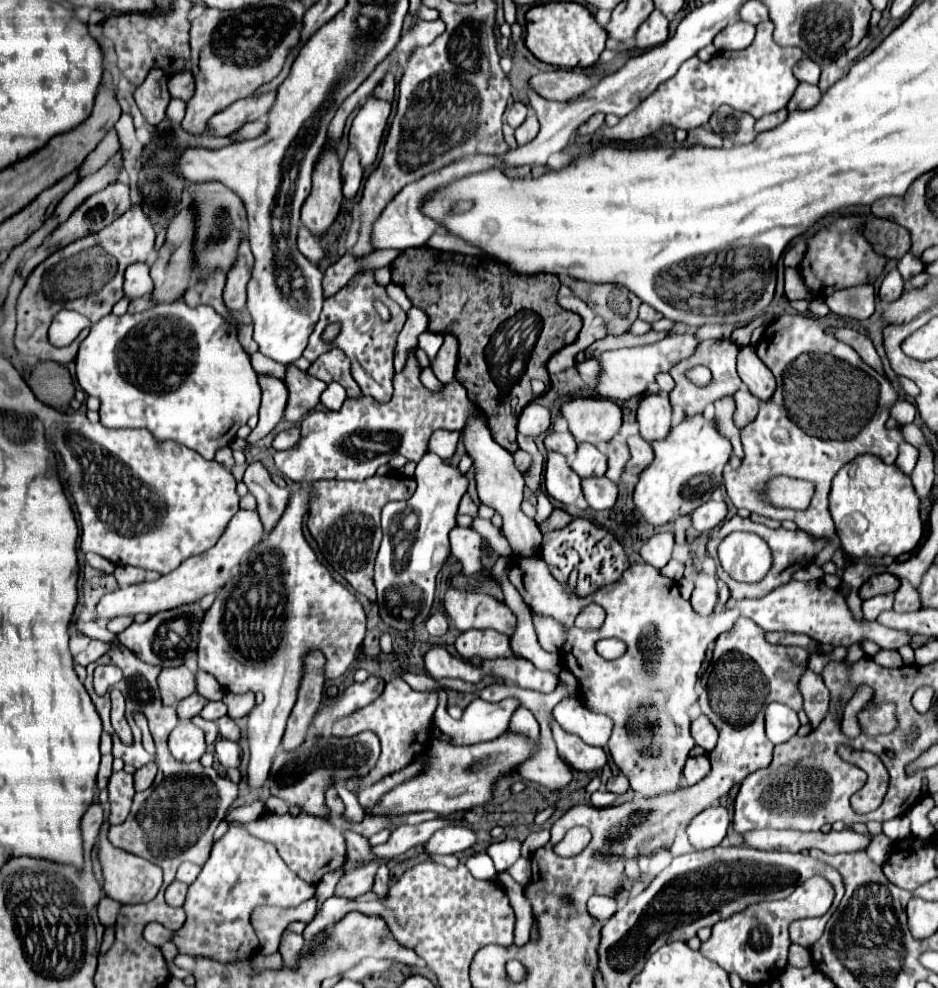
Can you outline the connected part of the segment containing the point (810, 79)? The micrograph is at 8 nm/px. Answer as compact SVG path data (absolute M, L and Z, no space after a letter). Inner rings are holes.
M805 57L805 59L801 59L801 63L795 65L793 73L795 73L795 77L797 77L799 81L803 81L803 83L811 83L811 85L817 85L819 75L821 75L821 69L819 69L819 65L817 65L815 61L811 61L811 59Z

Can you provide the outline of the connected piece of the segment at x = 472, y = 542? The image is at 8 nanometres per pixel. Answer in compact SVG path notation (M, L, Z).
M455 525L449 533L449 541L451 541L451 553L463 565L463 573L465 575L481 573L477 571L483 565L481 563L481 535L475 533L473 529Z

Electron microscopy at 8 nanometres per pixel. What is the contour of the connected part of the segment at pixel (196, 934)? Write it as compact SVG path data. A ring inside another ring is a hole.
M231 823L227 833L215 841L211 857L205 861L199 877L189 885L185 925L175 933L173 941L179 953L193 957L209 957L221 963L233 963L253 957L259 951L259 939L251 925L251 913L259 905L297 907L315 895L317 885L301 881L281 861L273 843L253 837L243 823Z

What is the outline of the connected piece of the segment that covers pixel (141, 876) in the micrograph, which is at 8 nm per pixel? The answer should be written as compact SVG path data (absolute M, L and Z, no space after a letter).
M103 823L101 845L99 845L99 859L105 875L105 893L123 905L137 905L137 903L151 901L161 887L161 869L151 861L145 861L143 857L137 857L133 853L113 847L107 841L107 829L109 829L109 823Z

